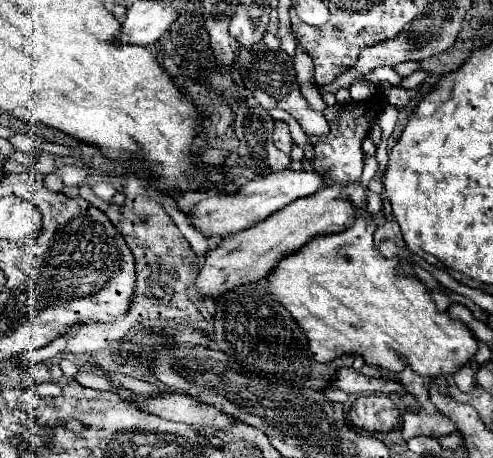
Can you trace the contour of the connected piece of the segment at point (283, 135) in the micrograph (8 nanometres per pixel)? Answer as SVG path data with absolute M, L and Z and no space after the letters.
M275 121L275 131L273 131L273 143L277 149L281 149L285 155L291 153L293 149L293 139L289 135L289 127L285 121Z

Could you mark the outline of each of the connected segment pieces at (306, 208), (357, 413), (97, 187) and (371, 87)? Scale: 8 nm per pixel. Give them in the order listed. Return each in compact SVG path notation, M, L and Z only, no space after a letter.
M353 183L349 187L325 187L319 189L319 193L313 193L309 197L301 197L287 207L279 209L271 217L259 221L257 225L239 231L231 237L225 237L221 245L205 255L205 261L201 265L197 287L203 295L219 297L229 289L235 289L245 283L259 281L271 273L271 269L287 255L301 249L305 243L313 241L321 235L333 235L339 231L345 231L355 221L353 205L363 207L365 205L365 189L359 183Z
M361 395L351 403L351 423L367 433L389 433L399 427L401 415L387 395Z
M102 181L98 182L93 186L94 193L97 193L101 199L105 199L105 201L111 201L111 197L115 195L115 187L113 185L109 185L108 182Z
M354 81L348 90L353 101L367 100L376 94L375 85L368 81Z

